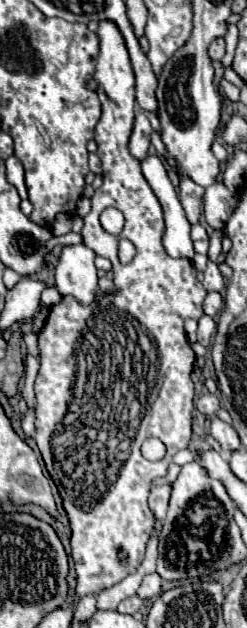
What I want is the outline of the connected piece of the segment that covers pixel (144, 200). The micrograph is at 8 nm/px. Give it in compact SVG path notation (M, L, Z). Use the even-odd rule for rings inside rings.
M99 22L99 40L101 40L101 52L99 52L99 64L97 64L97 70L95 70L95 82L97 82L97 94L99 94L99 100L103 104L103 114L101 114L101 120L99 124L95 126L95 142L99 146L97 154L101 158L101 164L103 164L103 186L99 190L95 190L93 198L91 198L91 212L83 218L83 230L81 230L81 236L83 236L83 244L87 248L91 248L95 254L103 256L103 258L109 258L111 264L113 264L113 284L115 284L115 290L113 294L109 292L97 292L97 298L85 306L85 312L87 312L87 322L83 326L83 330L79 332L79 340L75 342L73 346L73 354L69 356L69 374L61 380L59 384L59 390L51 390L51 392L35 392L37 396L37 420L35 420L35 426L37 426L37 432L35 432L35 442L41 450L41 456L45 460L45 466L47 466L47 472L51 474L51 478L55 480L57 488L59 488L59 494L63 496L63 504L65 504L65 510L69 514L69 522L71 522L71 556L73 556L73 562L75 562L75 572L77 572L77 594L79 596L85 596L85 594L97 594L113 584L117 584L119 580L123 580L127 574L133 574L139 564L143 562L143 556L145 556L145 544L151 536L151 530L153 530L153 514L147 506L147 496L149 496L149 488L151 488L151 480L157 478L157 476L165 476L167 474L167 468L173 460L173 454L187 448L189 442L191 442L191 412L193 412L193 382L191 382L191 370L195 366L195 352L193 348L189 346L189 340L187 340L187 334L185 334L185 320L187 318L201 318L203 316L203 298L207 296L205 288L201 286L201 282L197 280L197 270L193 266L193 262L189 258L171 258L165 248L163 248L163 232L165 232L165 220L163 220L163 210L161 210L161 204L157 200L157 196L153 194L153 190L149 188L147 180L143 178L141 174L141 168L139 168L139 162L129 154L129 136L131 136L131 130L133 130L133 122L135 122L135 78L133 78L133 72L131 72L131 62L129 62L129 56L127 56L127 48L123 44L123 36L119 36L119 28L115 28L115 24L111 22ZM105 208L117 208L123 212L125 216L125 226L123 226L123 232L121 234L109 234L101 224L99 224L99 216ZM121 238L127 238L135 244L137 248L137 256L133 258L131 264L119 264L117 260L117 244ZM149 436L155 436L159 440L163 440L163 444L167 446L167 454L163 460L159 462L149 462L141 456L139 448L143 444L145 438ZM119 548L123 548L123 552L127 554L123 560L119 558Z

